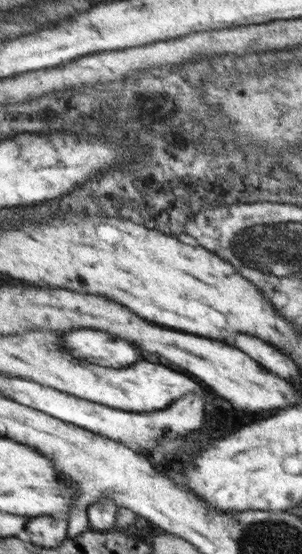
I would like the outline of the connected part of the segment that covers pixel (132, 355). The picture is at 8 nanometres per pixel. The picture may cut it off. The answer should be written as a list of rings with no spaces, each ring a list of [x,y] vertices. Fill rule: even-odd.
[[[72,330],[72,334],[64,336],[62,346],[80,360],[108,368],[126,368],[142,360],[140,348],[100,330]]]

